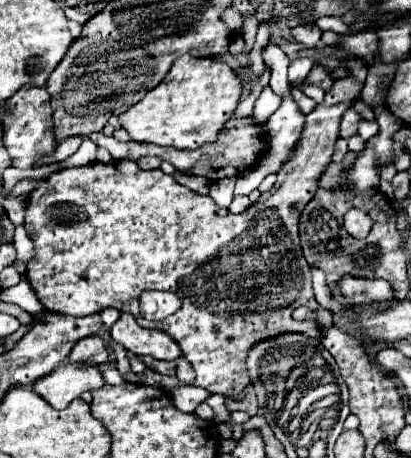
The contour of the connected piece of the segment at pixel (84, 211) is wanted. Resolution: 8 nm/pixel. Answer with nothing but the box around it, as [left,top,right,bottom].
[25,75,363,397]

